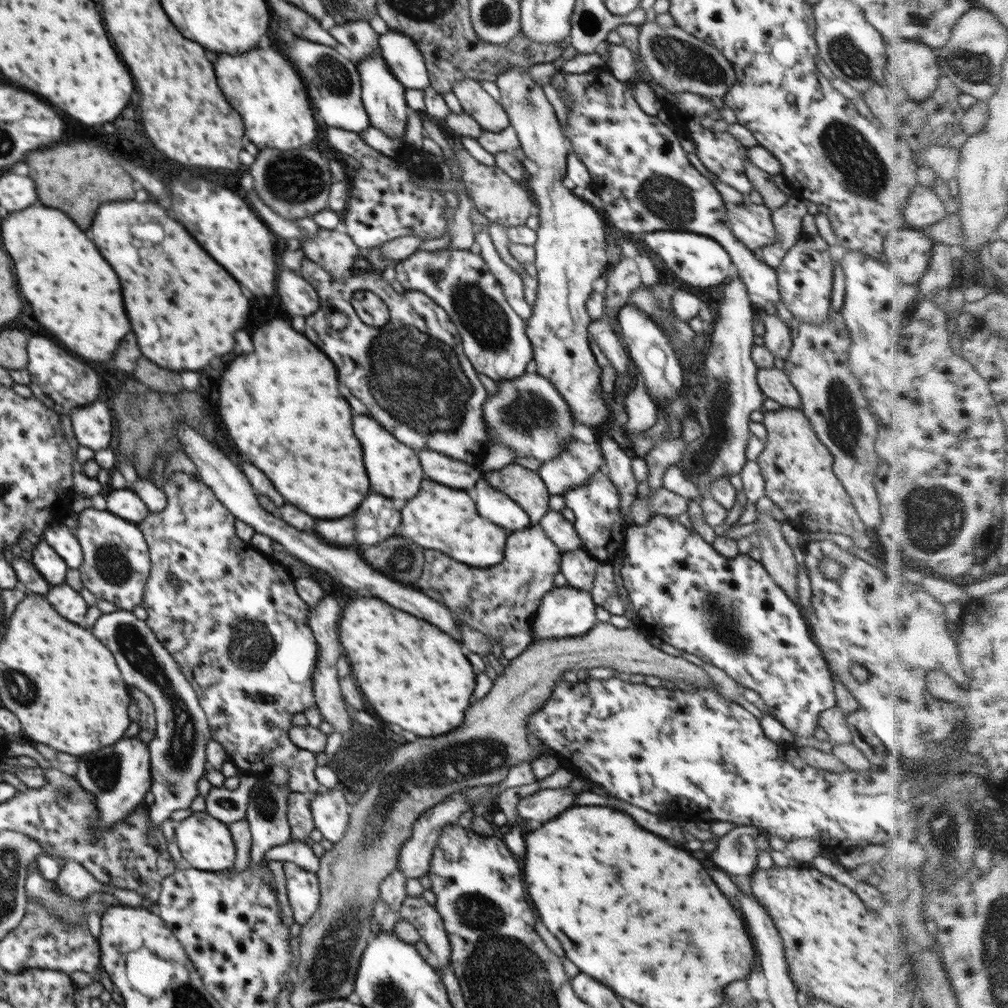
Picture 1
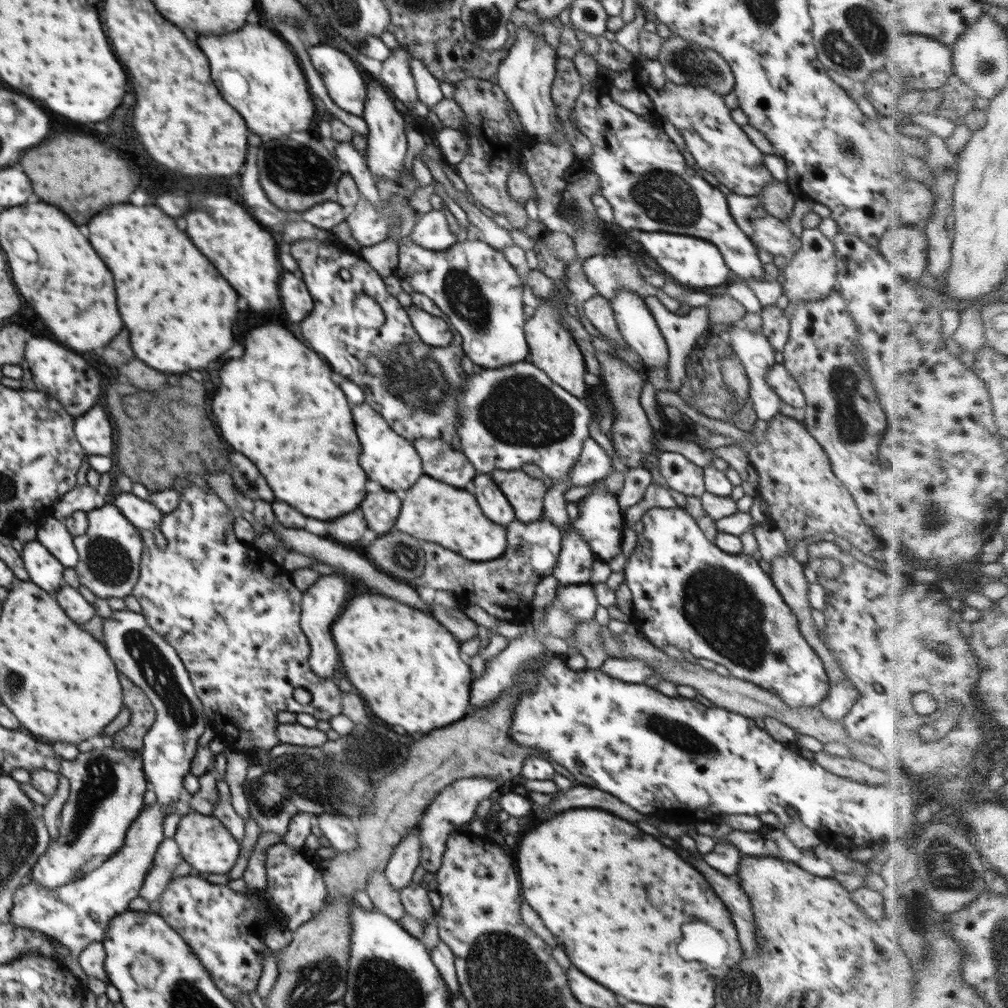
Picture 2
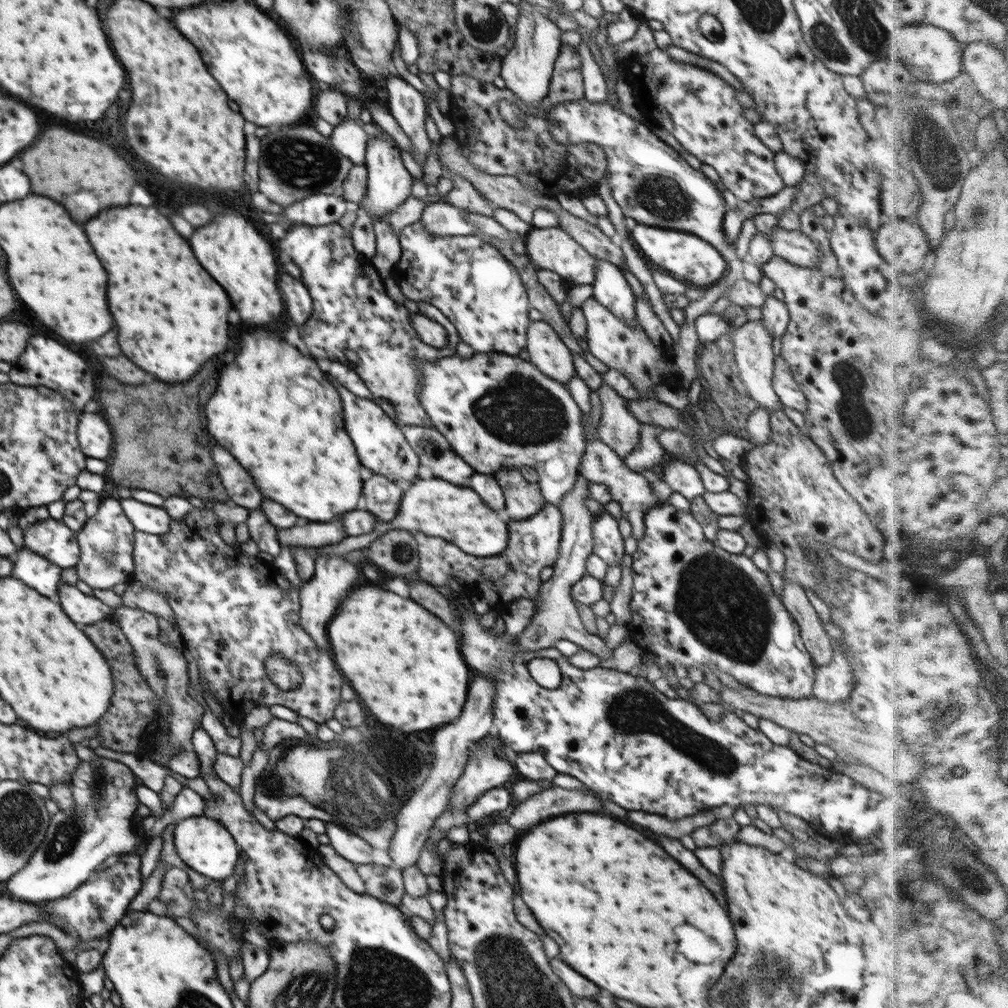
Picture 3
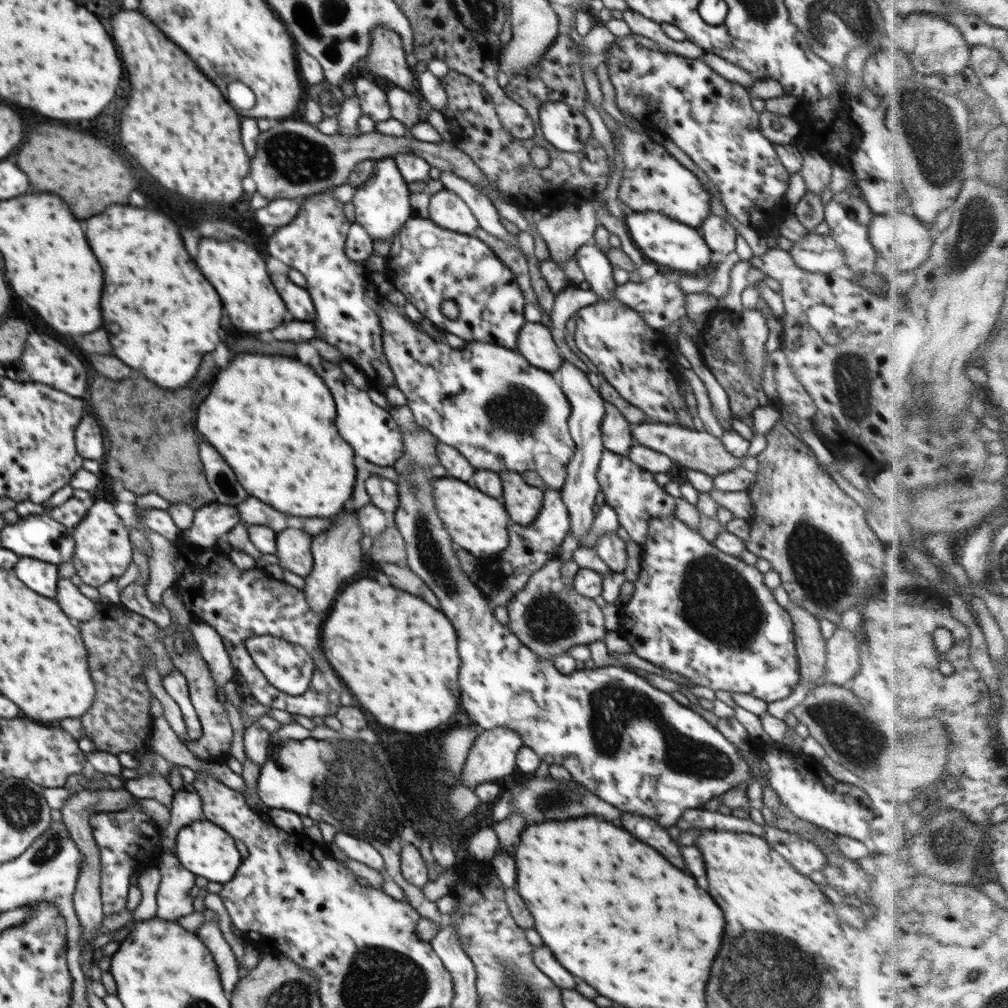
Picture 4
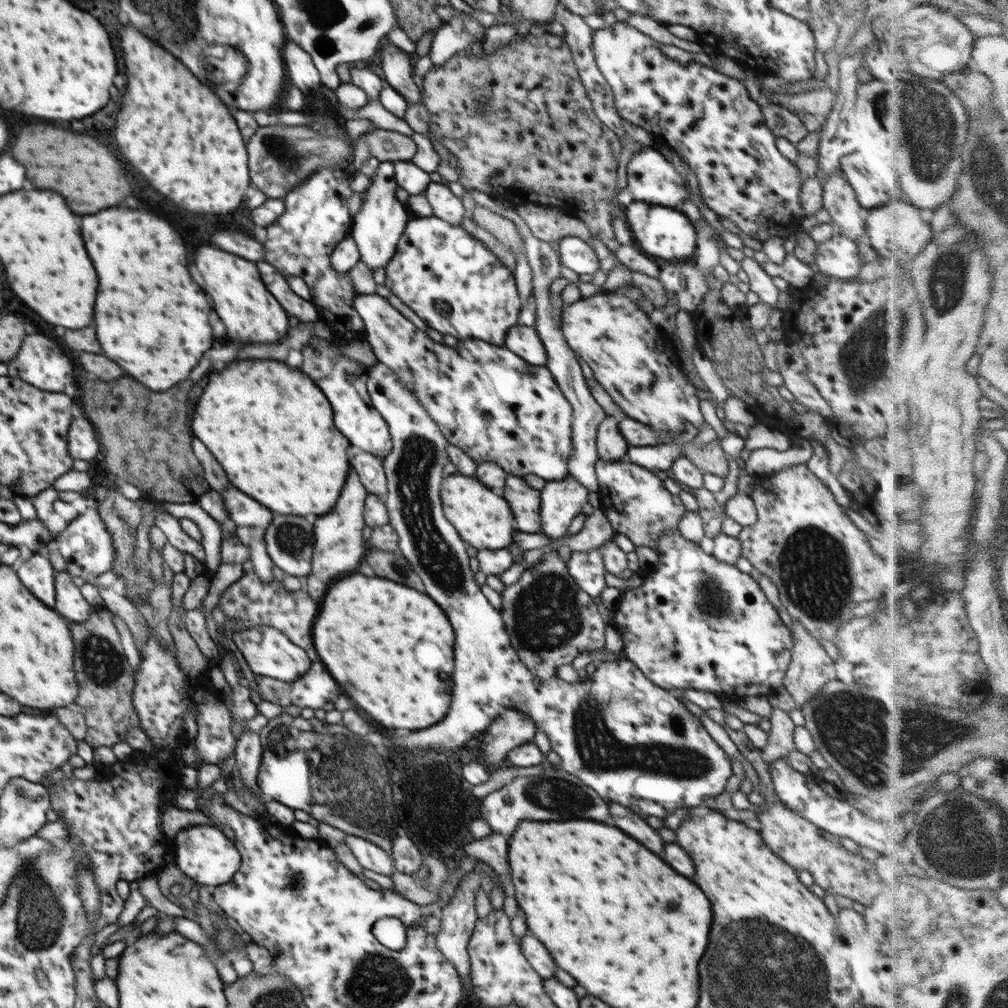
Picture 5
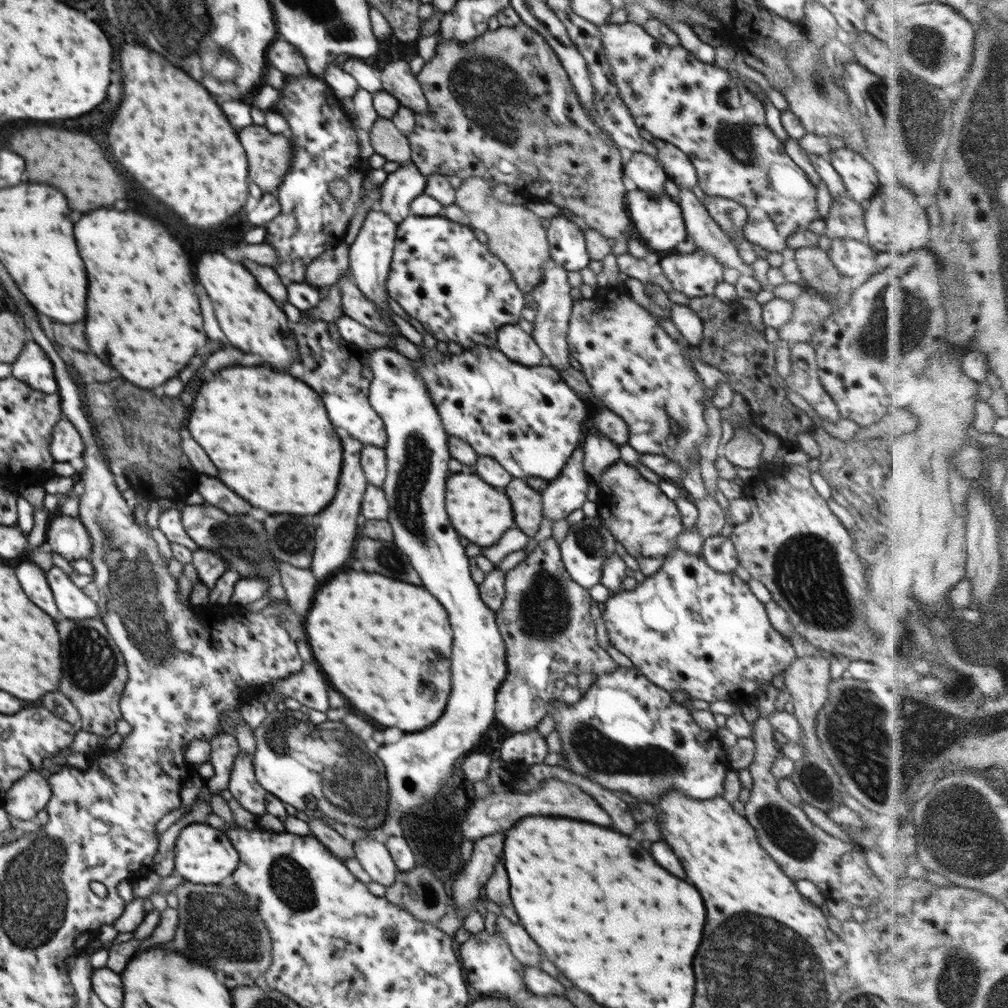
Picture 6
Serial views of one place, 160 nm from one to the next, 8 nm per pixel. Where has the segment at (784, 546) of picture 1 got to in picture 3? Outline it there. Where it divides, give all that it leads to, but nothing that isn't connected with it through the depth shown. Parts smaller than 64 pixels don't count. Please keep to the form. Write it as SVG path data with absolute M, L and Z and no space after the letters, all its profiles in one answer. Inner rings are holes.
M784 580L782 600L784 607L799 624L800 634L812 657L816 668L831 662L834 646L830 645L830 637L824 630L822 621L809 602L805 589L798 581Z

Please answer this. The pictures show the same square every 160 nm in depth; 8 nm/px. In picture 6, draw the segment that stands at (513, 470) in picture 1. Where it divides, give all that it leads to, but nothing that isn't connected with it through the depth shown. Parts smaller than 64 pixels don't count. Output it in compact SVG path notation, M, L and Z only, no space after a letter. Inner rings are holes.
M513 478L505 488L514 508L515 527L531 539L538 533L544 518L541 493L518 478Z

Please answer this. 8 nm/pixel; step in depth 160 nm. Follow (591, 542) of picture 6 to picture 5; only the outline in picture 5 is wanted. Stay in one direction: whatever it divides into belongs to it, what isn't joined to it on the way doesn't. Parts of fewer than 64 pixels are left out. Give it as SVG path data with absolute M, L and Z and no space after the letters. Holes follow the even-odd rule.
M601 546L586 552L571 551L567 569L578 589L590 597L600 597L600 593L607 587L604 581L607 570L603 563Z

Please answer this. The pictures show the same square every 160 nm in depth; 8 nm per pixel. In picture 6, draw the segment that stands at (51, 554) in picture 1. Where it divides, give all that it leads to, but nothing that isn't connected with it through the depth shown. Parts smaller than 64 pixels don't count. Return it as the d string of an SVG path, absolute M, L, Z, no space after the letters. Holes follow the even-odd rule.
M34 561L20 563L16 568L18 582L22 584L26 596L44 612L48 612L56 622L65 619L65 616L56 608L54 596L48 586L47 576L44 569L41 569Z

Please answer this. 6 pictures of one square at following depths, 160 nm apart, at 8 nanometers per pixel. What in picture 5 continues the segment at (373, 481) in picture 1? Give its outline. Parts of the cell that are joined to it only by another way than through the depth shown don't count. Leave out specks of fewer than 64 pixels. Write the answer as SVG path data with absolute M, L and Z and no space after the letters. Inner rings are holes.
M314 335L309 343L302 348L304 364L300 366L300 370L304 374L308 374L312 380L316 380L320 390L326 394L326 398L334 410L334 424L350 440L350 444L358 446L360 450L378 458L386 459L392 451L393 442L388 423L374 408L367 389L370 373L368 359L356 360L344 357L336 349L335 340L318 338ZM312 366L314 366L314 370L312 370Z

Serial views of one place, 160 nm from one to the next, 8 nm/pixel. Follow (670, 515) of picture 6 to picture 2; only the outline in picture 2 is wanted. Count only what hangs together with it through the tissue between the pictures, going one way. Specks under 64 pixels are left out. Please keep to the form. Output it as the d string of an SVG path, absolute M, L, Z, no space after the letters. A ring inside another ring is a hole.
M584 439L582 452L576 464L572 466L570 485L572 487L590 487L608 477L617 467L612 458L594 439Z

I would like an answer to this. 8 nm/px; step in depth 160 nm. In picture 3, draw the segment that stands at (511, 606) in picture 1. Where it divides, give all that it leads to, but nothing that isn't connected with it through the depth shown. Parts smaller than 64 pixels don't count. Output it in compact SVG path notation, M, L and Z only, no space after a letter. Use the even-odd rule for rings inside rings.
M545 503L542 510L531 518L520 521L511 520L507 524L509 535L507 547L500 554L494 556L472 556L462 552L455 544L446 542L446 540L424 535L423 533L416 534L415 539L419 544L419 569L417 572L424 582L434 586L448 585L451 578L460 578L464 584L475 583L478 586L480 596L487 600L490 607L507 607L516 599L521 598L534 601L543 583L540 580L540 572L546 566L553 566L558 558L559 542L562 536L562 520L559 507L550 503Z

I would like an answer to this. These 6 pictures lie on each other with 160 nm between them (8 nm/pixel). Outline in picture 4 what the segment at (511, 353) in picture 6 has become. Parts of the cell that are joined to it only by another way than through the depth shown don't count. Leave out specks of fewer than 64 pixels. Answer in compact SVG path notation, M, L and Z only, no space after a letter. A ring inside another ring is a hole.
M525 322L517 340L518 352L536 368L556 372L563 363L550 329L540 323Z

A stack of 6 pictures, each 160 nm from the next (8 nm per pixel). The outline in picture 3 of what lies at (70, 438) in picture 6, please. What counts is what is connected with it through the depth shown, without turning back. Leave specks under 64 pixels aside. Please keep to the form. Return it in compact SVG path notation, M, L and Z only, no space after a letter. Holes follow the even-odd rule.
M81 412L77 426L77 439L81 452L90 458L104 460L109 454L110 424L100 412Z

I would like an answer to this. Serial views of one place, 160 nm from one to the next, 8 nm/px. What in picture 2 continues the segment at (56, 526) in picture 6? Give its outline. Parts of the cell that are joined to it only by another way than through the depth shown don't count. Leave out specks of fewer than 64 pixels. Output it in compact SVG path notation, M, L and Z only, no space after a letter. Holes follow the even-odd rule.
M111 503L87 512L88 528L84 535L73 537L79 554L78 564L73 567L79 576L79 583L90 589L101 599L120 598L132 595L139 579L139 566L143 551L140 531L125 517L121 510Z

